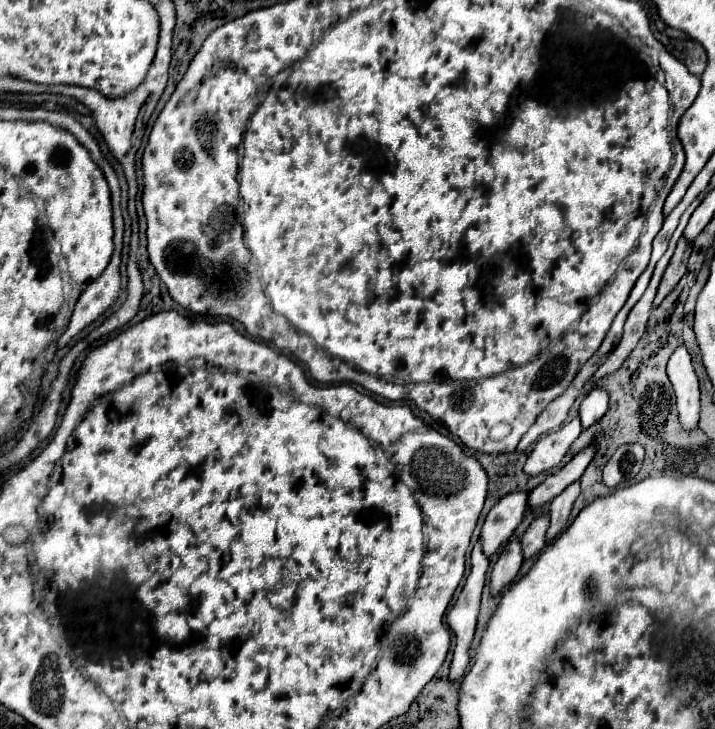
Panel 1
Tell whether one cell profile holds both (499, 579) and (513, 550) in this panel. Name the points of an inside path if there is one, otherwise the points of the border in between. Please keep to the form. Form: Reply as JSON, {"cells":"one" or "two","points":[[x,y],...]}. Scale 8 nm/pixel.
{"cells":"one","points":[[509,565]]}

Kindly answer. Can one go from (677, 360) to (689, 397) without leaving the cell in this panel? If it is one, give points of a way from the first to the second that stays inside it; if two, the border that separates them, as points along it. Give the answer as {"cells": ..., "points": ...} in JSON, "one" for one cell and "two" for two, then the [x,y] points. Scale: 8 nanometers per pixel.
{"cells":"one","points":[[683,379]]}

